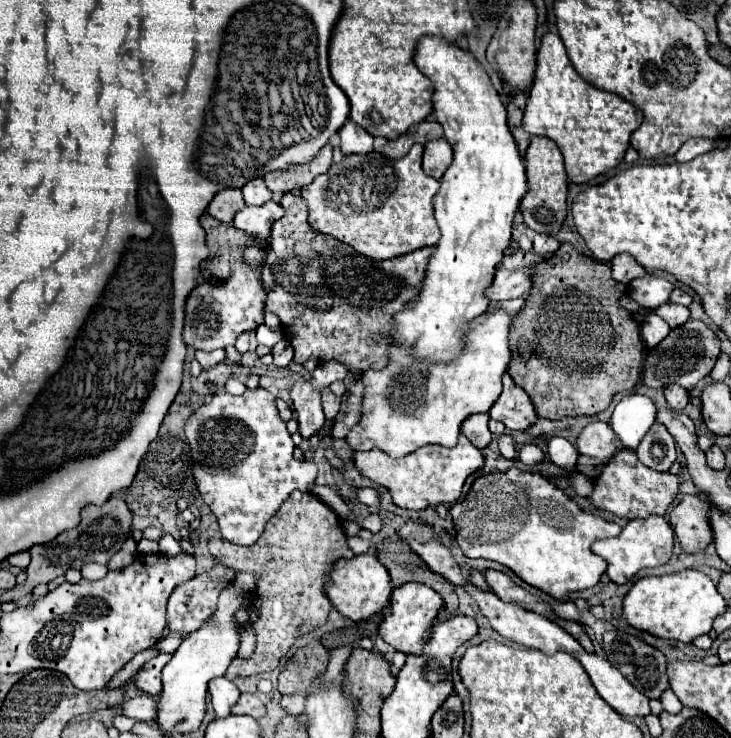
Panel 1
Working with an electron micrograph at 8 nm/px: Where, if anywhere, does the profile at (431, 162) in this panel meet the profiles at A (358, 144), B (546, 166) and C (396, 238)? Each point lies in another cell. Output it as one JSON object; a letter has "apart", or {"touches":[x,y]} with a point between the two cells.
{"A":"apart","B":"apart","C":{"touches":[423,169]}}

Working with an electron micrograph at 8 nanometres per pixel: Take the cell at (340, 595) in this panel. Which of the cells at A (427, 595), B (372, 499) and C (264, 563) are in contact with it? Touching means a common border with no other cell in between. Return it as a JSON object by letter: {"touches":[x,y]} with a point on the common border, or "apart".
{"A":{"touches":[390,597]},"B":"apart","C":{"touches":[329,577]}}

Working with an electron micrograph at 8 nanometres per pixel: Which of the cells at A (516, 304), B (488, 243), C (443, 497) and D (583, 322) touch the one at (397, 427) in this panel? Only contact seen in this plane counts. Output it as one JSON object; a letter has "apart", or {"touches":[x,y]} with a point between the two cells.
{"A":{"touches":[503,309]},"B":{"touches":[439,363]},"C":{"touches":[409,452]},"D":{"touches":[509,343]}}

